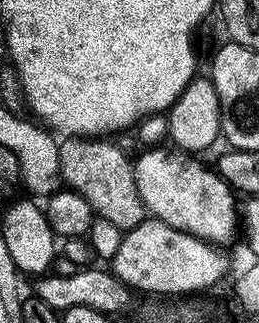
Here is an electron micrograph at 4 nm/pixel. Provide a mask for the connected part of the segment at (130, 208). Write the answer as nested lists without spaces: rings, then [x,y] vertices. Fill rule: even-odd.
[[[67,139],[66,142],[62,144],[59,148],[59,152],[61,153],[61,163],[63,165],[63,174],[66,181],[66,184],[77,194],[83,195],[86,201],[89,201],[89,205],[92,206],[93,210],[95,210],[96,216],[103,217],[103,215],[107,215],[107,219],[112,223],[113,226],[119,230],[119,233],[126,233],[128,231],[132,231],[133,229],[137,229],[139,225],[141,225],[147,218],[149,217],[149,210],[147,207],[146,200],[143,199],[141,189],[139,188],[139,179],[135,175],[135,163],[133,159],[130,159],[129,156],[126,155],[125,152],[122,151],[119,147],[114,147],[114,142],[111,141],[100,141],[97,139]]]

